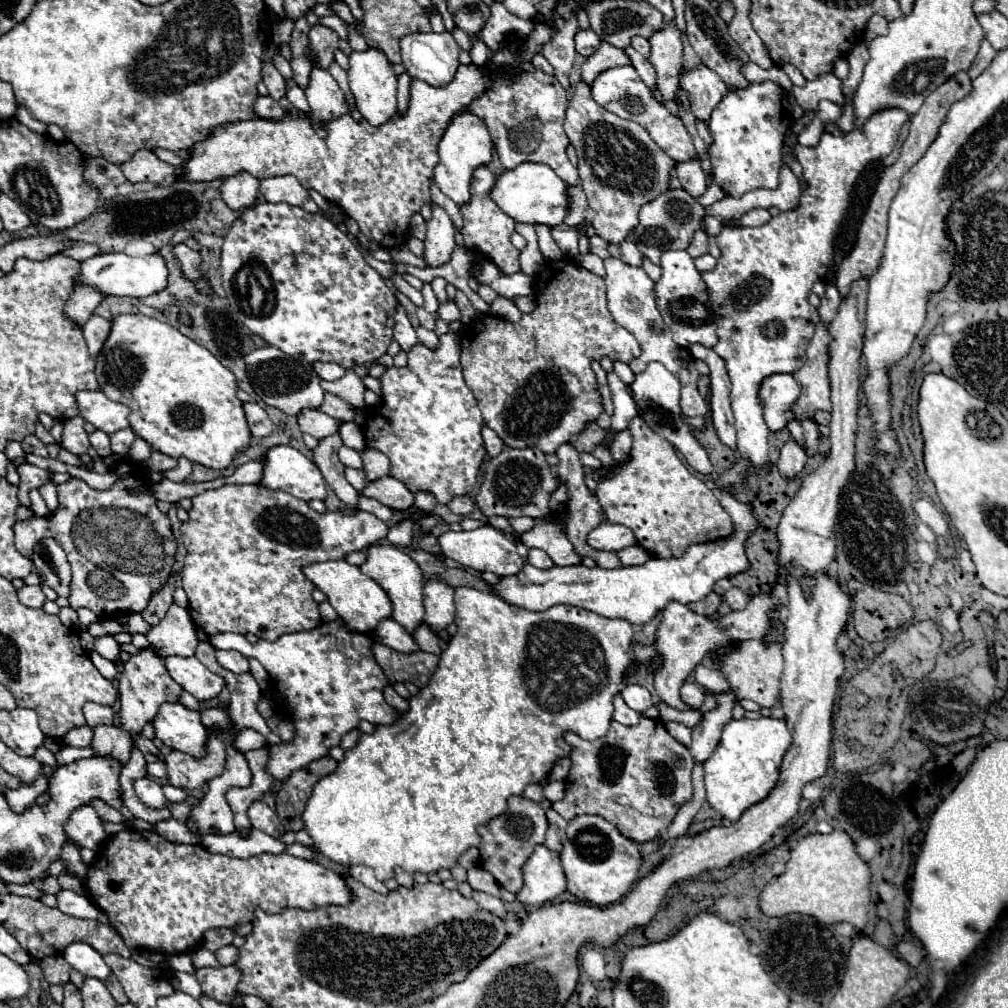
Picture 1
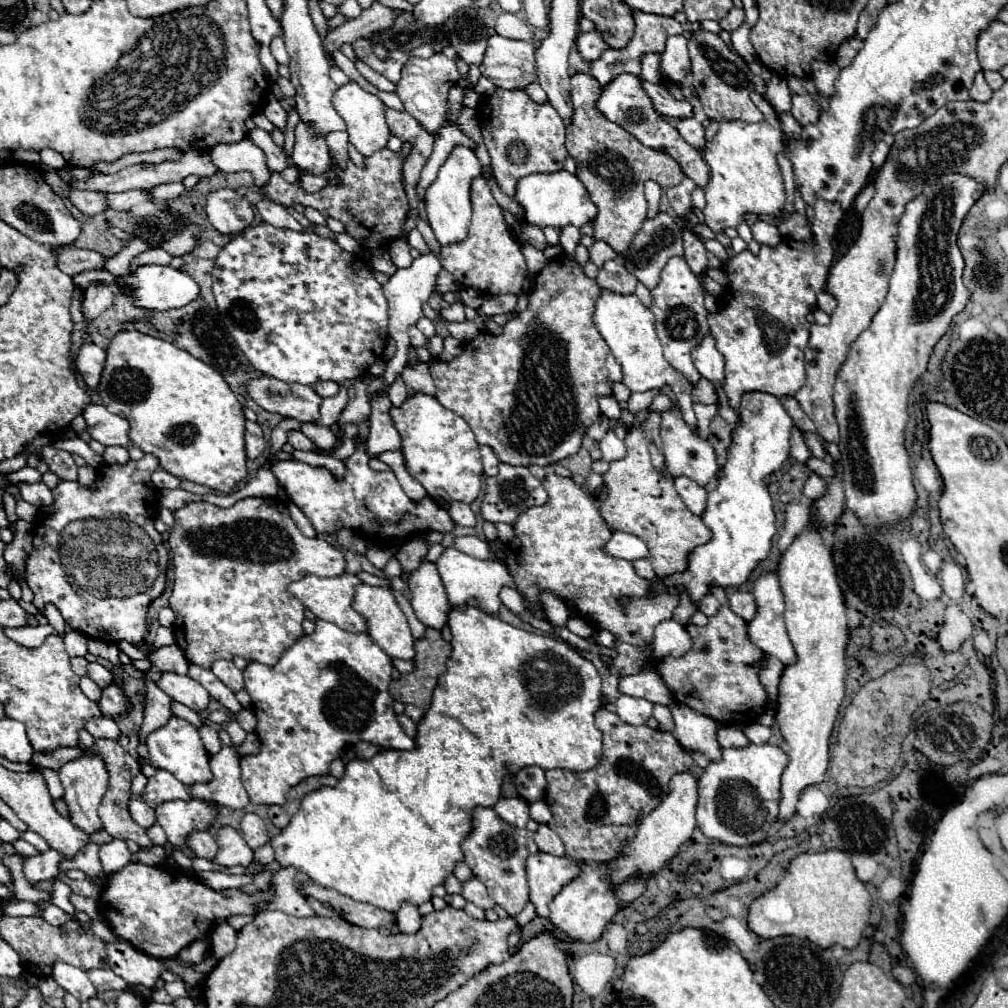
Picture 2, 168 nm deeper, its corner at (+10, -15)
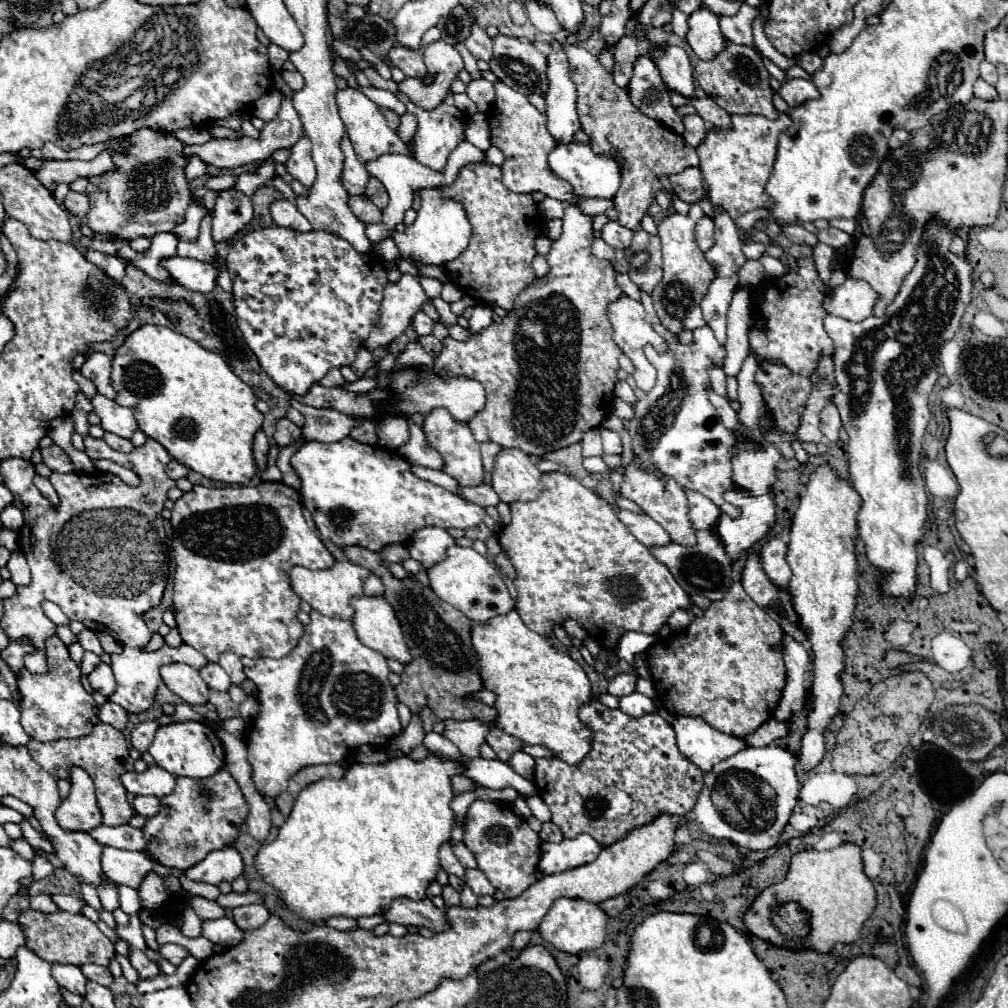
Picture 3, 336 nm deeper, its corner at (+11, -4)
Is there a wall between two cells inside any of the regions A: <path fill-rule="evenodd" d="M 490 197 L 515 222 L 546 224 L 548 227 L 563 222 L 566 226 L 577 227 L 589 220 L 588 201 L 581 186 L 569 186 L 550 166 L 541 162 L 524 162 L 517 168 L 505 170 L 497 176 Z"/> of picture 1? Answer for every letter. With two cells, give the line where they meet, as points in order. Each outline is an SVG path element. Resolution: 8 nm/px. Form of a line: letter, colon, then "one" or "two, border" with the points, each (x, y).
A: two, border (569, 186), (567, 188), (567, 212), (563, 217), (563, 221)

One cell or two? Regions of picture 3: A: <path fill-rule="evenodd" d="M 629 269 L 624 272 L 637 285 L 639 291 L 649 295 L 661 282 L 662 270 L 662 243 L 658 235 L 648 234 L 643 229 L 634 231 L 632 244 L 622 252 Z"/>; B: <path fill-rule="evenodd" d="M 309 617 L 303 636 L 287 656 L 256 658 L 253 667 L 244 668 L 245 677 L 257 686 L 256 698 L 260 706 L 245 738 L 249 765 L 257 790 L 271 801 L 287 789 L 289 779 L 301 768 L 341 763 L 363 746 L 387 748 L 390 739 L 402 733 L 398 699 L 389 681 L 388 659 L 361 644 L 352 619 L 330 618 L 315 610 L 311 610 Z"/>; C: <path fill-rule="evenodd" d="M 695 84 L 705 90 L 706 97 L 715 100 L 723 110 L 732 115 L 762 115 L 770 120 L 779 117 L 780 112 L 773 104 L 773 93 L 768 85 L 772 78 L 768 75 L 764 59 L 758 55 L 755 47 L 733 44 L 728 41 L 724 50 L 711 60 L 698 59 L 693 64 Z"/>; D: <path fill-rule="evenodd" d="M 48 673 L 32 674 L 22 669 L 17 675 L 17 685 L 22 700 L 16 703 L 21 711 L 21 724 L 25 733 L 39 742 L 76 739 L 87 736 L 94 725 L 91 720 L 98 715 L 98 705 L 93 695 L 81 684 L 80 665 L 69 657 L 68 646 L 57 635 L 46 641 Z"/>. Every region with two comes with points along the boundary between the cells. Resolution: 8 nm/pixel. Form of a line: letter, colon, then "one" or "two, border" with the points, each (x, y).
A: one
B: one
C: one
D: one

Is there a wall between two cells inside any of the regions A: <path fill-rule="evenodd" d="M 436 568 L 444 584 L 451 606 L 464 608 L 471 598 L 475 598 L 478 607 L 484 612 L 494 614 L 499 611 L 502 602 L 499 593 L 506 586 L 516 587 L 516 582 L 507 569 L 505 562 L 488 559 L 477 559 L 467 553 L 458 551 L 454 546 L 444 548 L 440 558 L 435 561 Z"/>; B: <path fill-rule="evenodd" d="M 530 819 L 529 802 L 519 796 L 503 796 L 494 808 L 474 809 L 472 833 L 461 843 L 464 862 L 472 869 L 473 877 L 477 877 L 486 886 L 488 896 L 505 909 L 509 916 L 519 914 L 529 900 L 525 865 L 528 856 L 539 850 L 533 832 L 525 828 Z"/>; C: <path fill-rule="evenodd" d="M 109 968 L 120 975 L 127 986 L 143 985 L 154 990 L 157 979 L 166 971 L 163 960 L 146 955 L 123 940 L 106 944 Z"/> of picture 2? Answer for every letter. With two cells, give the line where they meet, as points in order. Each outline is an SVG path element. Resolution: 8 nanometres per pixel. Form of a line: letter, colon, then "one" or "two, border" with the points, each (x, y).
A: one
B: two, border (494, 808), (507, 822), (524, 828)
C: one

